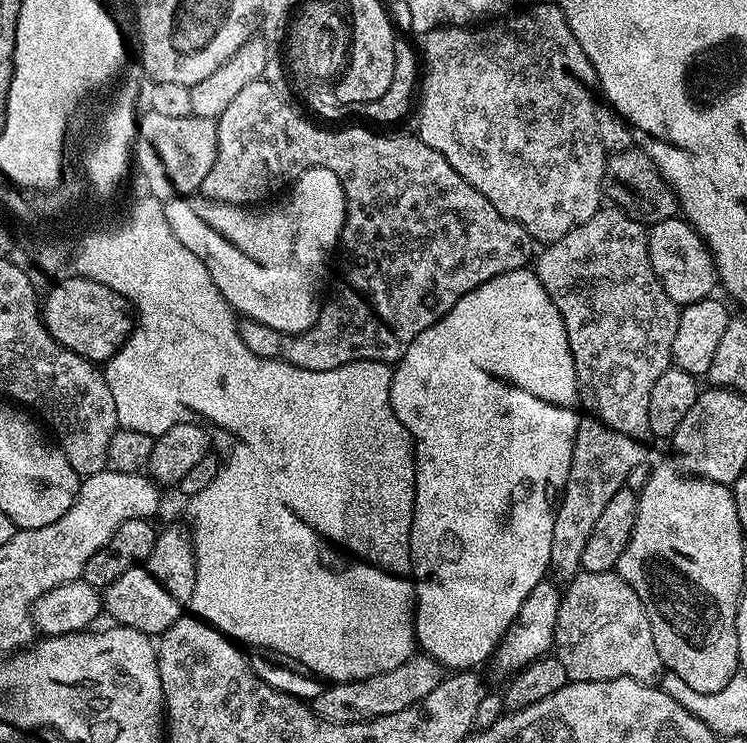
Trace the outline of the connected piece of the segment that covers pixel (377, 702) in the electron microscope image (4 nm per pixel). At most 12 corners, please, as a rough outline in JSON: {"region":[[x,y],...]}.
{"region":[[414,654],[386,674],[321,691],[336,724],[396,714],[438,686],[444,670]]}

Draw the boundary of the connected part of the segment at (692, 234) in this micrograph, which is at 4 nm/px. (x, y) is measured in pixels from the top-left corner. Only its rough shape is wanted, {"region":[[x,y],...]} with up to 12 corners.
{"region":[[687,220],[648,228],[650,266],[677,306],[718,288],[713,254]]}

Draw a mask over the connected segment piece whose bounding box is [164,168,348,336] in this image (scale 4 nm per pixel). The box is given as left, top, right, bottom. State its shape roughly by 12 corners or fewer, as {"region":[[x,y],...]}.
{"region":[[307,168],[277,204],[164,201],[233,312],[310,331],[348,203]]}

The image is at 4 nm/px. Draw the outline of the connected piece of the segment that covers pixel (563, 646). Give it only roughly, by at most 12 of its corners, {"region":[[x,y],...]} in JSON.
{"region":[[581,570],[558,606],[569,681],[665,671],[642,598]]}

